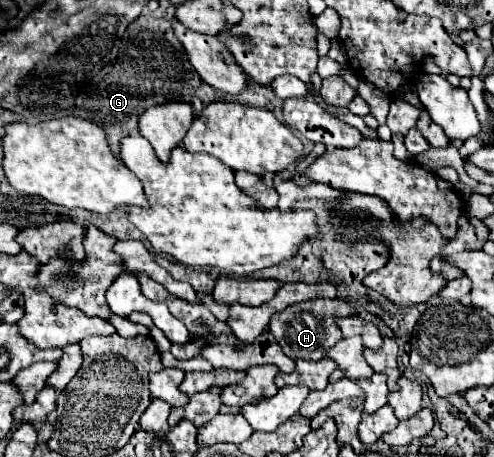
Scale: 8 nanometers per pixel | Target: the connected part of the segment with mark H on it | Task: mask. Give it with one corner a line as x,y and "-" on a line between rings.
314,299
306,305
292,305
270,319
270,331
284,349
284,353
292,359
304,361
320,361
326,357
328,347
334,347
342,339
342,331
336,325
336,317
354,315
354,307
350,307
344,299

